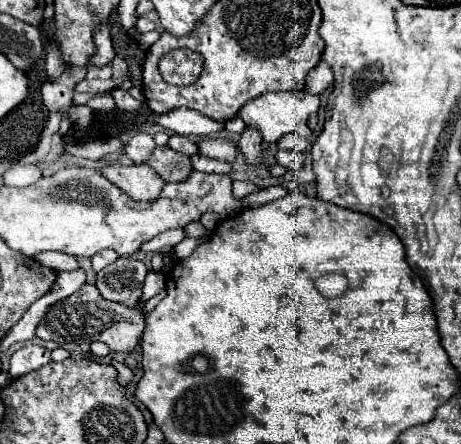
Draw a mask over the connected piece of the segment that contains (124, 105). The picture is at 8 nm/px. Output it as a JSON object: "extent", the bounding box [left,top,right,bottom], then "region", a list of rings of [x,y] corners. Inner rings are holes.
{"extent":[111,88,141,112],"region":[[[113,88],[111,94],[113,94],[115,104],[117,104],[119,110],[123,110],[123,112],[135,112],[135,110],[141,110],[141,102],[135,100],[127,90],[123,90],[123,88]]]}

